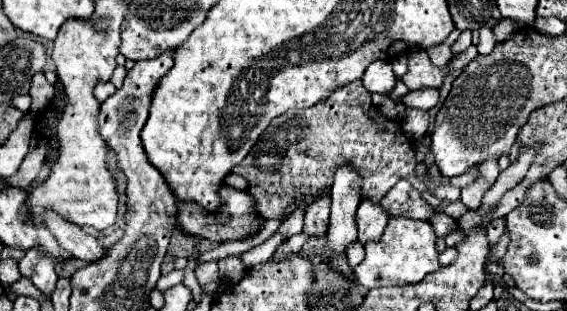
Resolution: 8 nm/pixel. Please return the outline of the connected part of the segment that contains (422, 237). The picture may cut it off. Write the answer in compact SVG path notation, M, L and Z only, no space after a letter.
M391 216L381 240L367 242L365 260L353 268L357 282L371 290L379 286L403 286L423 280L425 274L435 272L441 266L435 242L437 234L433 232L431 222L411 220L407 216Z

